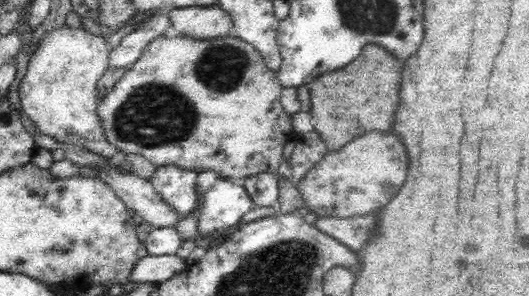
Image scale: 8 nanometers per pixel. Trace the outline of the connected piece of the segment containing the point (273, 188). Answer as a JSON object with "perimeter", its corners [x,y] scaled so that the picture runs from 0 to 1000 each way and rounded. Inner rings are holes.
{"perimeter":[[[497,578],[497,584],[467,598],[456,618],[459,618],[463,645],[471,652],[471,666],[478,672],[482,706],[490,706],[490,699],[527,706],[527,639],[531,639],[527,591]]]}

